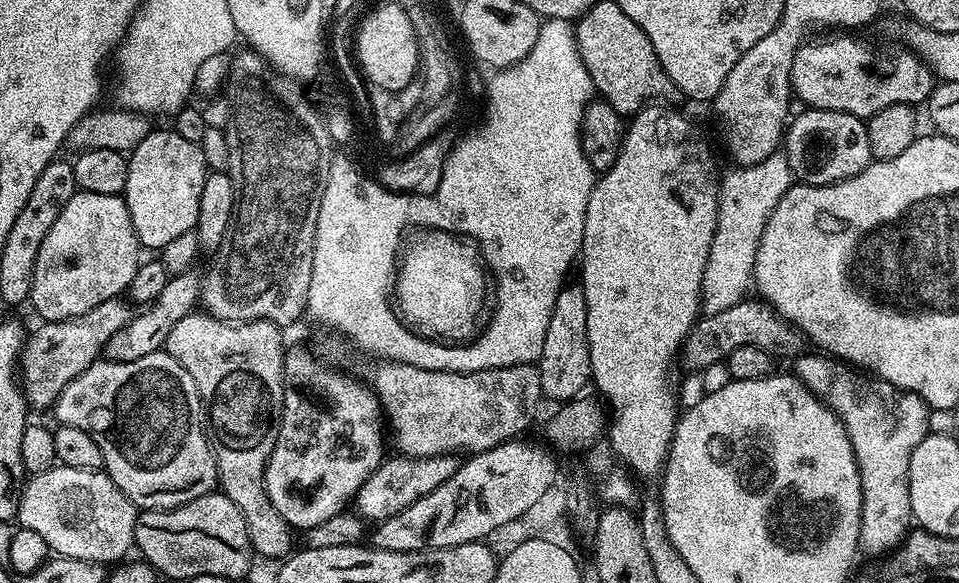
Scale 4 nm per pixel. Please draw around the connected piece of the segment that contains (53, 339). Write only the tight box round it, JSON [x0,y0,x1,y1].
[18,298,133,409]

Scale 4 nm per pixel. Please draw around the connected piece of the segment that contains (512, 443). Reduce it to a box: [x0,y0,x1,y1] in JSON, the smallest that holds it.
[371,439,557,552]

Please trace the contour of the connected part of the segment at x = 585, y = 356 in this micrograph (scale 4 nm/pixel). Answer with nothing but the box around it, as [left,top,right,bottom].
[538,286,592,402]

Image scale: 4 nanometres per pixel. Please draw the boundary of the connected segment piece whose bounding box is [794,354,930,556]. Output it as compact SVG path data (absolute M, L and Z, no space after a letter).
M800 354L795 357L796 369L794 375L797 380L801 380L813 394L822 401L827 408L839 418L842 426L846 430L846 434L850 438L850 446L854 450L854 458L856 465L860 471L860 485L862 486L862 514L860 515L860 546L866 553L869 552L872 556L880 556L883 552L891 553L893 550L900 547L904 543L904 537L908 535L910 529L913 527L914 521L912 518L912 507L910 506L910 486L908 485L908 471L910 470L910 458L912 451L918 446L918 442L922 442L925 436L929 435L928 430L928 413L930 411L927 404L924 403L922 397L913 392L902 390L898 386L894 386L890 382L879 378L873 378L871 375L865 374L863 371L857 370L855 367L849 366L843 360L837 360L827 354L816 354L820 356L804 356Z

